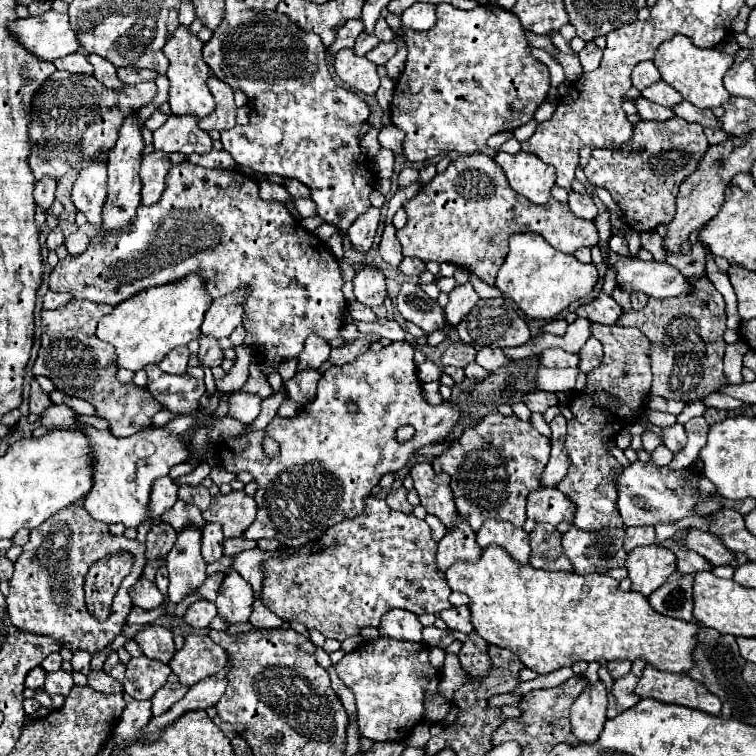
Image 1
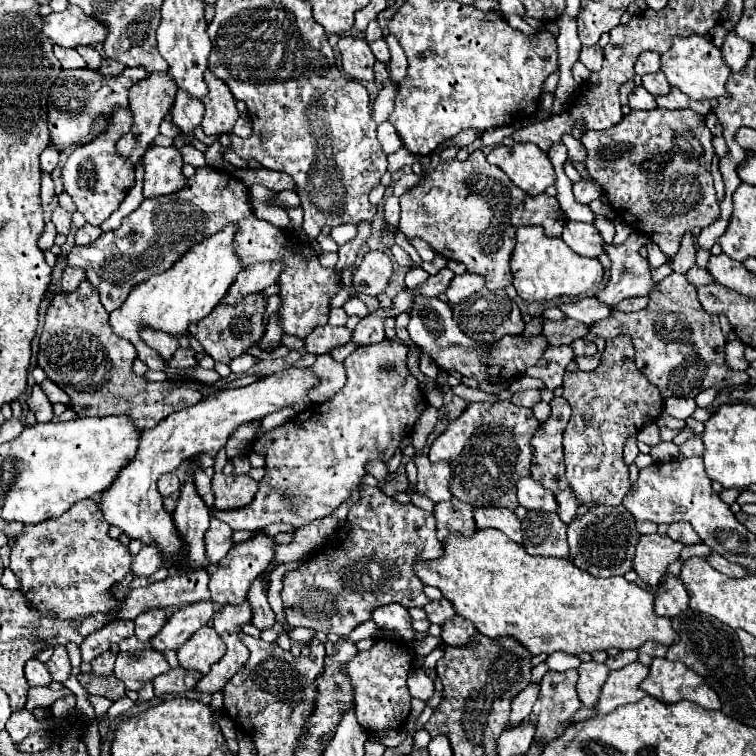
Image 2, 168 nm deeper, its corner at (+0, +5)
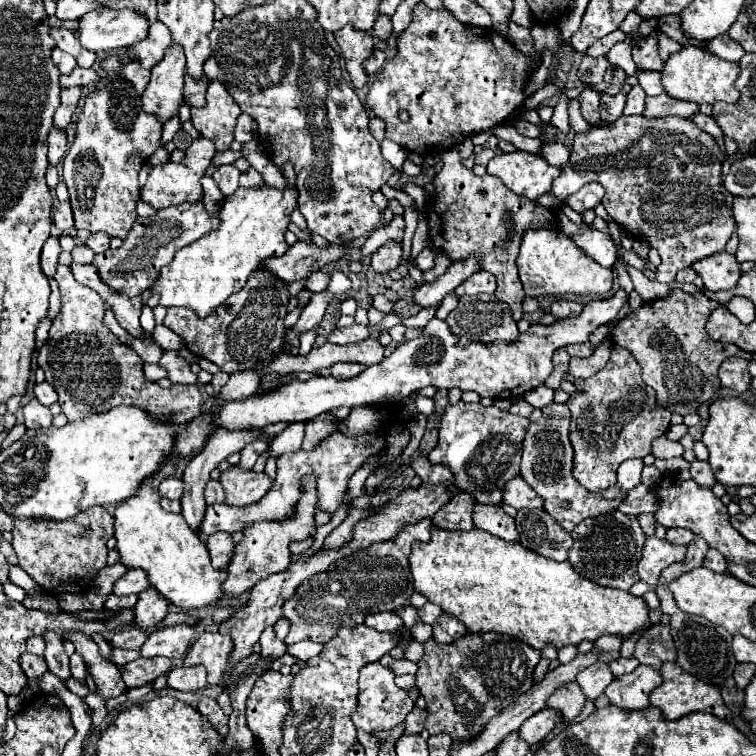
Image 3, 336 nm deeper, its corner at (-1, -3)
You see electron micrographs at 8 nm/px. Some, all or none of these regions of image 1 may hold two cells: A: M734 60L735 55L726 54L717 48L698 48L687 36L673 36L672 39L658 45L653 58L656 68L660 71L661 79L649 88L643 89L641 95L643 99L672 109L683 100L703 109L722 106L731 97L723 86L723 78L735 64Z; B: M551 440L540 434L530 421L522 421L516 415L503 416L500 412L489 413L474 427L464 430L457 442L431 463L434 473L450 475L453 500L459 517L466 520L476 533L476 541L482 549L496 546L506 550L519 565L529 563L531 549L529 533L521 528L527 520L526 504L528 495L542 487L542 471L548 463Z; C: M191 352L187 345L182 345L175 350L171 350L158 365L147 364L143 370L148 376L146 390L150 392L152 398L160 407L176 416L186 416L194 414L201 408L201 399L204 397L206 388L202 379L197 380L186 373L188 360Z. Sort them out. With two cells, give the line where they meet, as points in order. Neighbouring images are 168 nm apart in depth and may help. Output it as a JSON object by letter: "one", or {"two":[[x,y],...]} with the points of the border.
{"A":{"two":[[661,79],[673,87],[683,99]]},"B":{"two":[[520,527],[510,521],[488,519],[476,533]]},"C":{"two":[[156,365],[168,373],[185,373]]}}

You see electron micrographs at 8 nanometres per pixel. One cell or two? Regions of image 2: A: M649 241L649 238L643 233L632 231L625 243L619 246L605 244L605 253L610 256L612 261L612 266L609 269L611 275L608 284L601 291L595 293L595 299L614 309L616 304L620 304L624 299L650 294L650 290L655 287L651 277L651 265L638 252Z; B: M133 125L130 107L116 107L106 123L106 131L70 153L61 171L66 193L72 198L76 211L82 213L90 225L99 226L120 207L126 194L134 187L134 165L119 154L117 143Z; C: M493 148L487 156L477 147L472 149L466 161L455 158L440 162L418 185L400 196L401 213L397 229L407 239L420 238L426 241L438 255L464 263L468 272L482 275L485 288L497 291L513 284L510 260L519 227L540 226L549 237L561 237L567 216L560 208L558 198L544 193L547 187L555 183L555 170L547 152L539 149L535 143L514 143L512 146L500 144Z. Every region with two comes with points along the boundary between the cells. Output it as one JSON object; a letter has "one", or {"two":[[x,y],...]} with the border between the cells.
{"A":"one","B":"one","C":{"two":[[487,156],[486,159],[488,161],[495,164],[528,194],[543,193]]}}

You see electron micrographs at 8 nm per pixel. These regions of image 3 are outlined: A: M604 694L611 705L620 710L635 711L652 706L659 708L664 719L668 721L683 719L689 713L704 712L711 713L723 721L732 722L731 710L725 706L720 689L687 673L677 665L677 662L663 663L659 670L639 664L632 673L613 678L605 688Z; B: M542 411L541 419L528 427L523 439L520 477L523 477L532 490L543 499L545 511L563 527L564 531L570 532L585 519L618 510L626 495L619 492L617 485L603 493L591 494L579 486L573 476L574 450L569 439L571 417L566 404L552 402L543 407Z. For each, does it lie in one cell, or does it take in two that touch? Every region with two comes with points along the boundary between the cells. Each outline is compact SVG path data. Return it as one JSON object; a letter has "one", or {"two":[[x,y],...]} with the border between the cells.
{"A":{"two":[[658,670],[661,682],[648,695],[650,705]]},"B":"one"}

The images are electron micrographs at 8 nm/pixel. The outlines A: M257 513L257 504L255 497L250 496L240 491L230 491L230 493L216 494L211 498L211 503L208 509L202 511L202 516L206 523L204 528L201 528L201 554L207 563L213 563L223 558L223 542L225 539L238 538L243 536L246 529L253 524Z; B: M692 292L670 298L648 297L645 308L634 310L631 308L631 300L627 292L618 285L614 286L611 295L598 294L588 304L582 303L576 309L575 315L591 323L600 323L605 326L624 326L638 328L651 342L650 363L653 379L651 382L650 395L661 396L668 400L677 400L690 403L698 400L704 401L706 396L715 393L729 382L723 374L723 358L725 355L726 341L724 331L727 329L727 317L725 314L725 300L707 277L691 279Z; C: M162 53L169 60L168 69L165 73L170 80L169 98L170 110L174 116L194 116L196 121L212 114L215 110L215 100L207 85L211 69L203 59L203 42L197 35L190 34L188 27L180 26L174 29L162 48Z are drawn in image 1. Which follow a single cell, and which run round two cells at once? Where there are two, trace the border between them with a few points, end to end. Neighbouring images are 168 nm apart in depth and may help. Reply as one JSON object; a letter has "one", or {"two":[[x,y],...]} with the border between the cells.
{"A":{"two":[[206,522],[217,522],[224,539]]},"B":{"two":[[611,295],[622,308],[617,324]]},"C":"one"}

